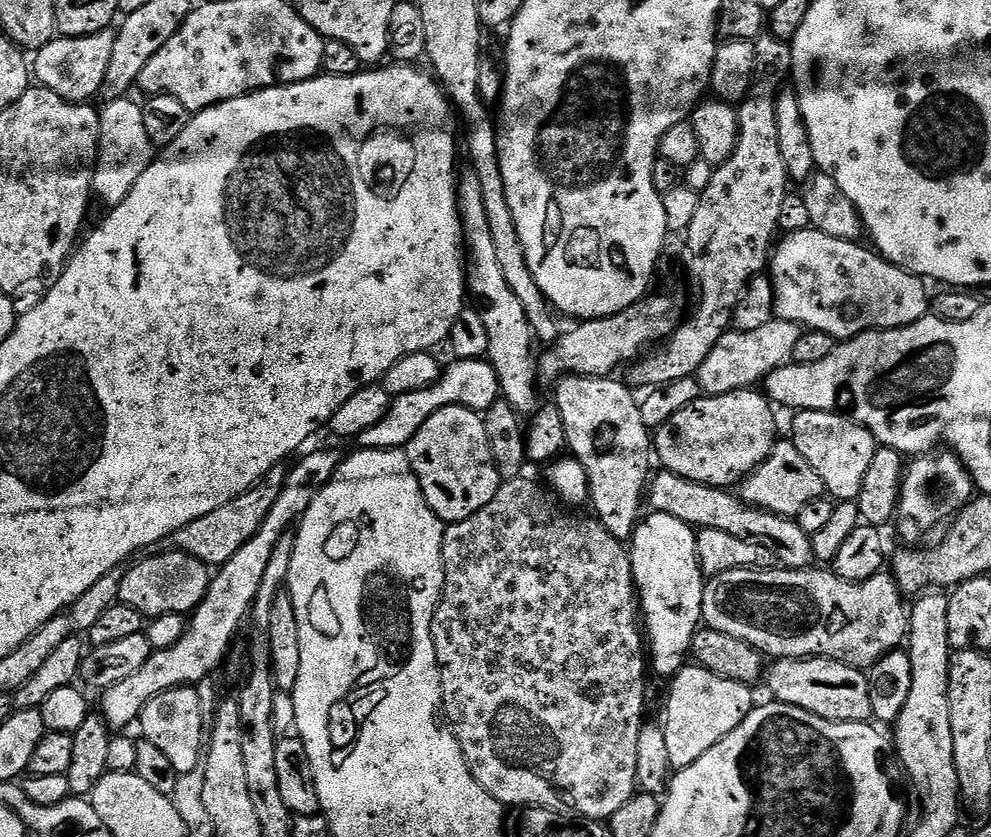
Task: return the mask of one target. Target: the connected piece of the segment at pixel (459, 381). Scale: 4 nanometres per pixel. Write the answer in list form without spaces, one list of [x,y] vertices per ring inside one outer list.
[[[453,359],[452,365],[445,367],[440,373],[440,380],[434,382],[426,390],[415,391],[414,394],[404,394],[395,397],[392,405],[386,410],[386,418],[378,422],[378,426],[370,426],[358,438],[361,449],[376,449],[386,451],[388,449],[403,449],[422,430],[426,418],[446,406],[462,406],[469,408],[472,412],[484,414],[488,408],[494,406],[498,399],[498,385],[496,375],[487,359],[458,360]]]

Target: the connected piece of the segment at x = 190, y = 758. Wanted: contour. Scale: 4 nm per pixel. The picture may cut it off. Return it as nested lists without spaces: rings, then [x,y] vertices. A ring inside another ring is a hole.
[[[185,686],[171,688],[158,694],[140,712],[138,728],[141,728],[143,739],[149,740],[162,754],[166,754],[170,766],[178,774],[192,772],[201,767],[202,753],[206,748],[206,720],[204,724],[204,704],[195,687]]]

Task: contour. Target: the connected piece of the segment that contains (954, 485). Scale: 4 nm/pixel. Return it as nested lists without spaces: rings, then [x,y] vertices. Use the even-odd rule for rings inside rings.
[[[948,450],[915,457],[907,465],[900,484],[900,503],[895,519],[900,520],[900,536],[908,546],[933,546],[944,538],[958,513],[974,499],[972,473]]]

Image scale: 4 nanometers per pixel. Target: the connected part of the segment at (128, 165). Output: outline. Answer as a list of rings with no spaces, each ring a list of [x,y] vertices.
[[[130,99],[109,100],[104,104],[105,108],[99,109],[100,147],[96,154],[96,170],[92,173],[92,190],[95,199],[107,206],[122,203],[154,159],[150,134],[146,134],[146,121],[142,118],[144,109]]]

